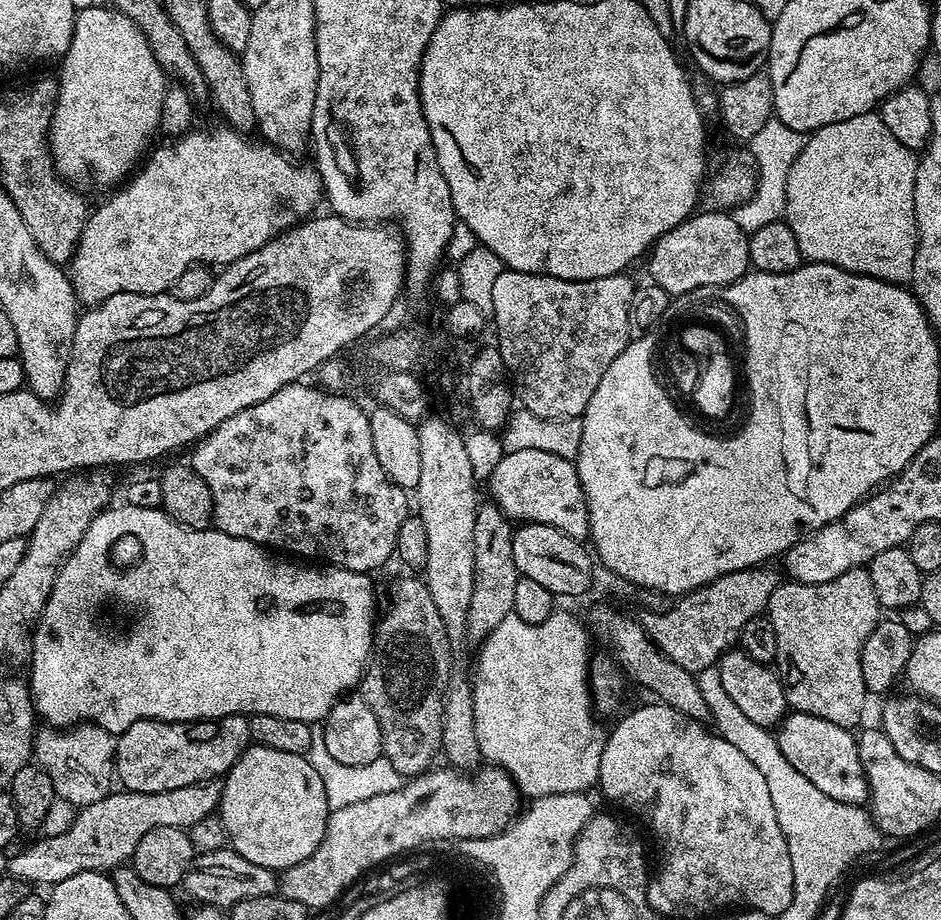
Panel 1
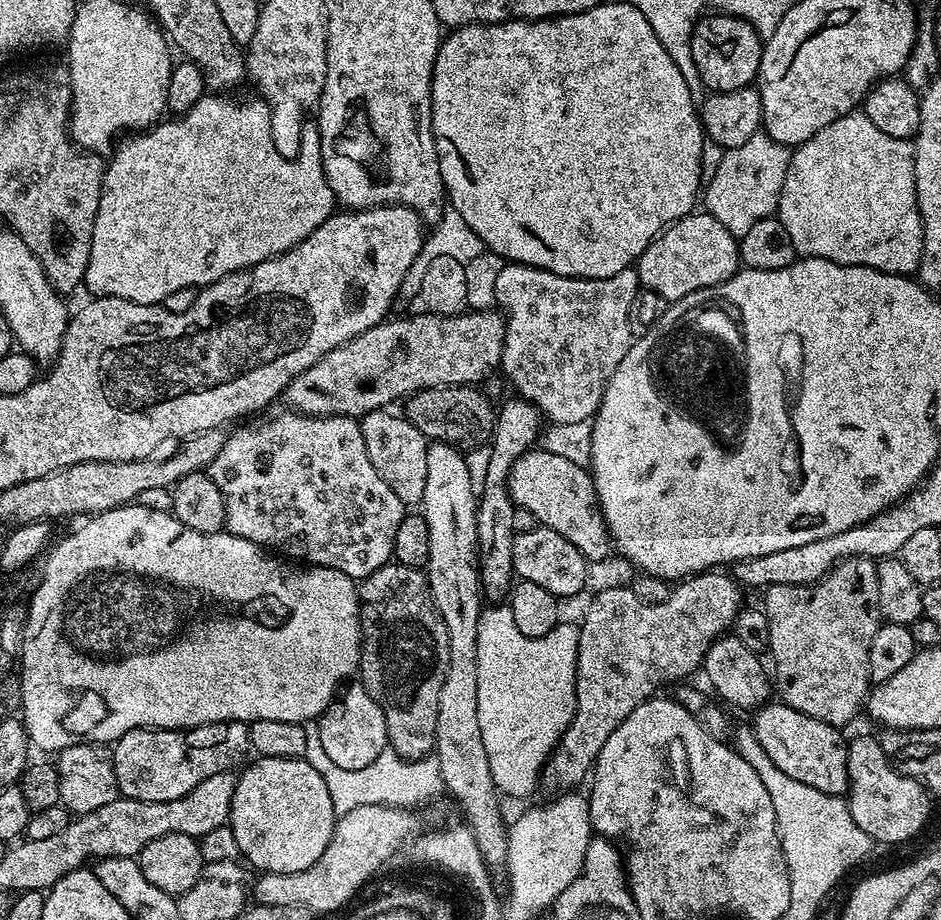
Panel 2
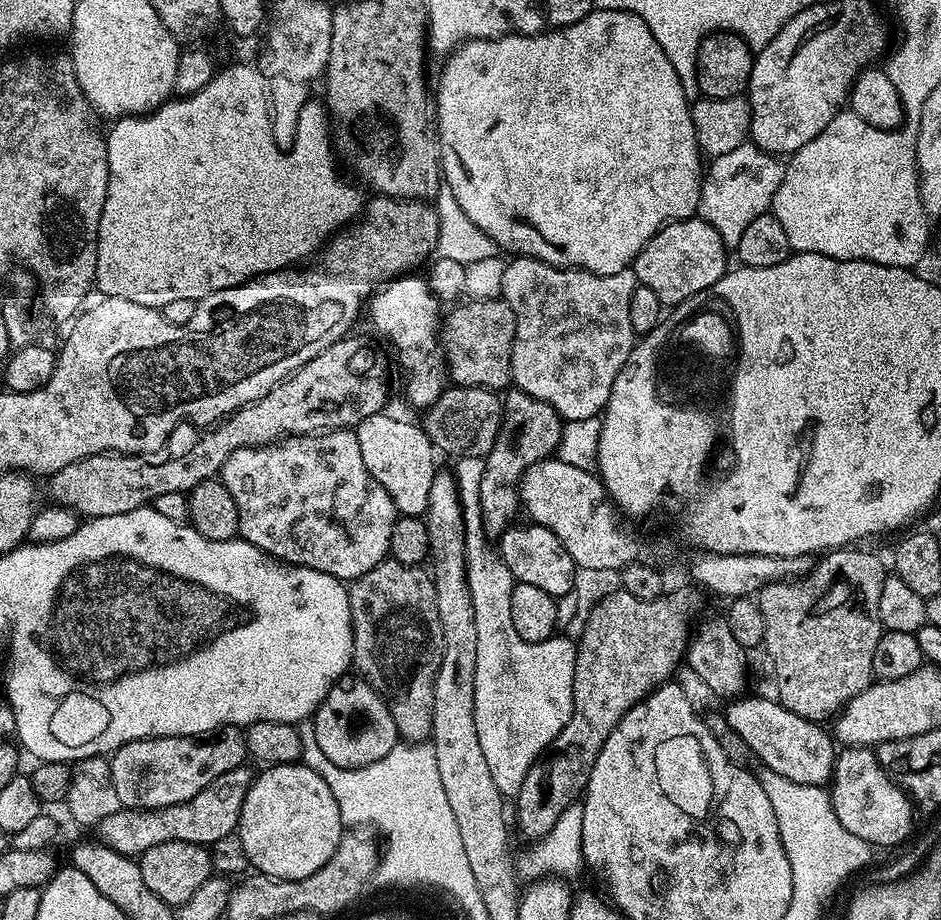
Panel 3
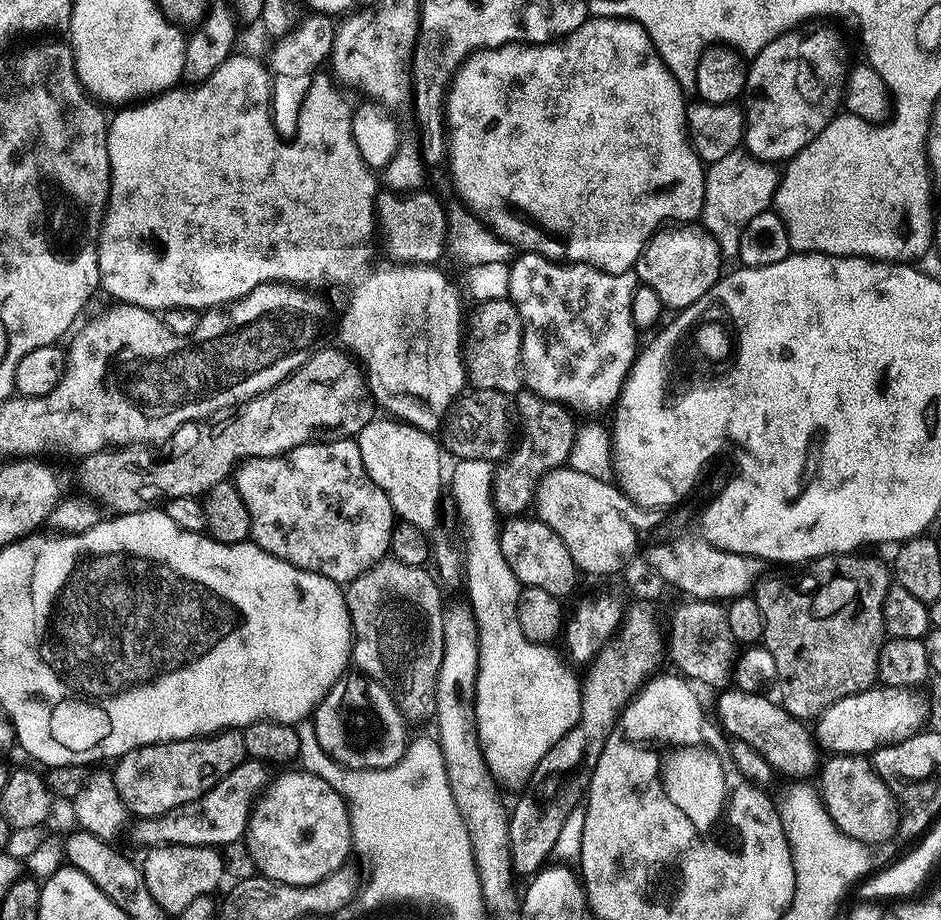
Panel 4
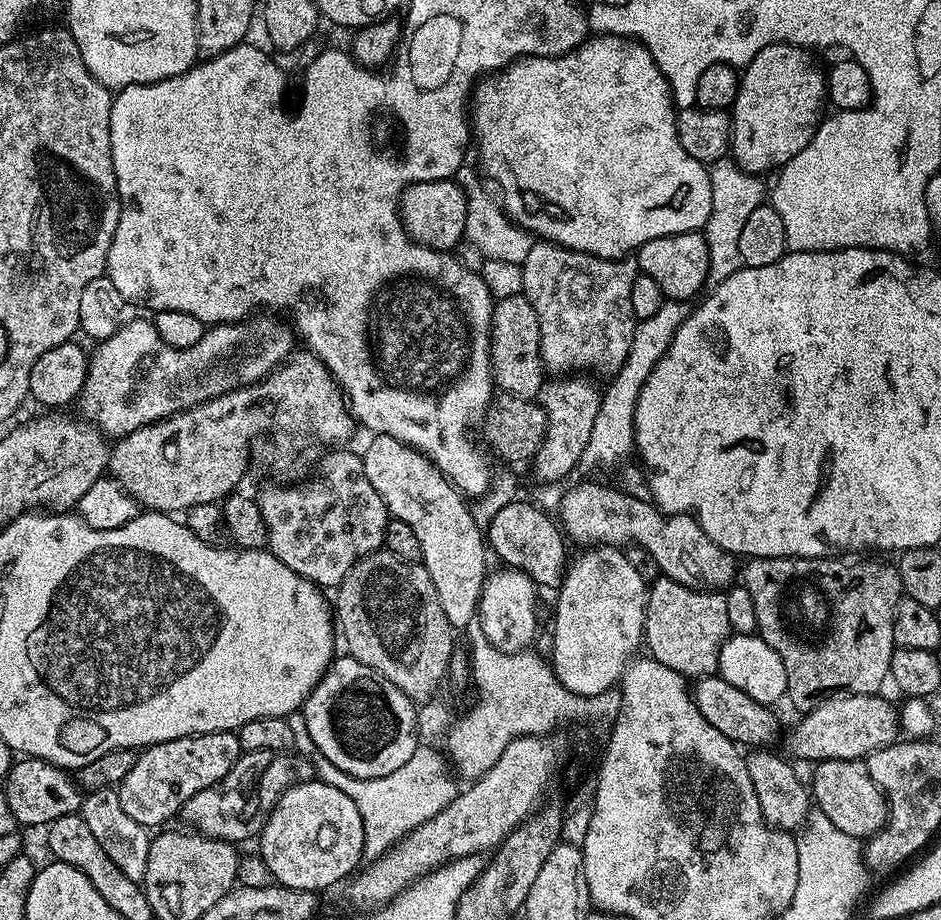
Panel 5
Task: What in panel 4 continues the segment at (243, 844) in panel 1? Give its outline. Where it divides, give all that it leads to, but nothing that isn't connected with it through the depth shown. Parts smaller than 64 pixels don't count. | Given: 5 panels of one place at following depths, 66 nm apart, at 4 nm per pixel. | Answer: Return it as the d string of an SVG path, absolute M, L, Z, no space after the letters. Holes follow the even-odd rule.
M292 770L281 771L284 773L277 780L275 777L253 804L252 814L248 818L246 845L259 875L276 880L280 884L316 884L334 870L343 867L346 852L353 849L348 806L322 778L303 770L288 771Z

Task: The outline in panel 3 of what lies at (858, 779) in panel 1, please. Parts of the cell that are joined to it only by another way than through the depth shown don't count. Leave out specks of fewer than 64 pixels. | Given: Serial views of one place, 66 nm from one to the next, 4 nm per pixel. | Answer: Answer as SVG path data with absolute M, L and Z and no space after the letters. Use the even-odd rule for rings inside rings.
M747 696L733 699L729 703L732 705L726 708L726 715L730 726L746 742L751 755L755 758L757 756L763 767L774 770L774 774L790 778L790 782L827 785L832 779L832 770L836 766L838 755L833 737L829 733L828 737L817 721L802 718L794 714L794 710L786 710L786 706L782 706L779 699Z

